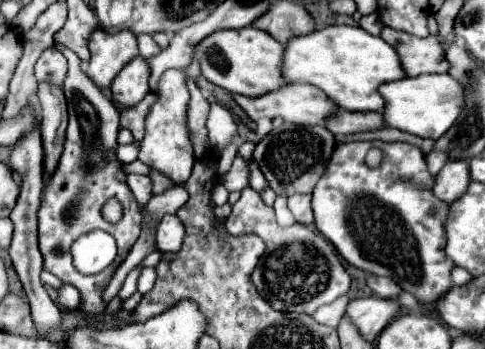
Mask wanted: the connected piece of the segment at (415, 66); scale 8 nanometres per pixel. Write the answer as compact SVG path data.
M384 27L380 37L396 49L400 57L400 65L408 77L448 71L448 61L434 35L420 39L420 37L412 37L408 33Z

